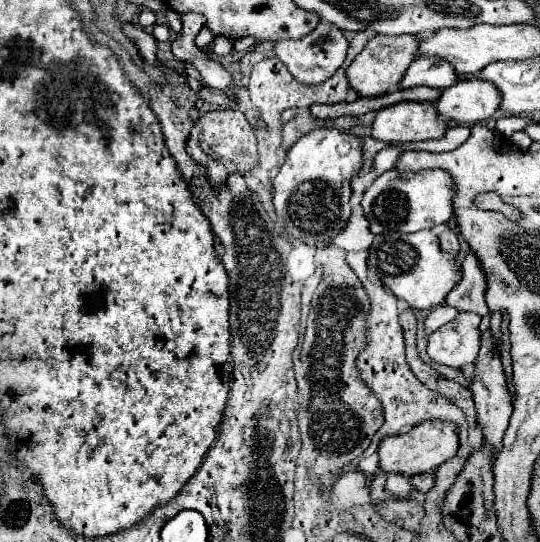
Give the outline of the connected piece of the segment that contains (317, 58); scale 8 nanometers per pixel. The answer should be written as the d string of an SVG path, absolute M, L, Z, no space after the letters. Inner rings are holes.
M320 20L316 30L310 32L310 36L304 36L300 40L278 40L274 44L276 58L290 70L290 74L302 82L302 84L320 84L328 80L344 62L348 50L348 40L344 38L342 30L334 28L334 24Z

